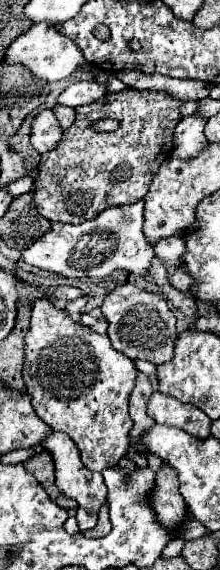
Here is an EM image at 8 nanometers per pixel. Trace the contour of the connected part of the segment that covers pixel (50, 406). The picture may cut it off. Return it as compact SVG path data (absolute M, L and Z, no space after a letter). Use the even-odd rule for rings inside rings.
M37 299L31 311L31 329L25 337L25 365L23 381L33 397L33 409L41 421L45 421L53 431L63 431L69 435L77 449L81 451L81 461L89 471L103 471L119 463L127 455L127 435L133 427L127 399L133 389L133 377L137 375L135 363L121 351L113 349L107 335L99 335L85 325L73 321L65 311L57 309L51 301Z

